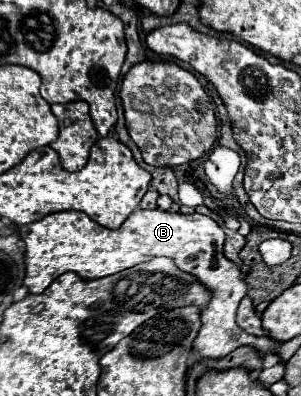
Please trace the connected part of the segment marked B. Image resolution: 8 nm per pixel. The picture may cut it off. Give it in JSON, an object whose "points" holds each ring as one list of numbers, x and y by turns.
{"points":[[135,210,121,228,109,230,95,224,81,212,53,212,45,218,19,228,25,242,25,278,23,284,31,294,41,294,59,274,75,272,85,280,117,274,125,268,154,257,171,258,183,272,193,274,209,292,211,300,201,310,201,328,193,340,193,352,197,360,219,360,243,344,251,344,263,354,271,354,277,342,261,336,249,336,235,324,235,312,241,298,247,294,237,264,223,256,225,232,209,216,203,214,179,214,163,210]]}

